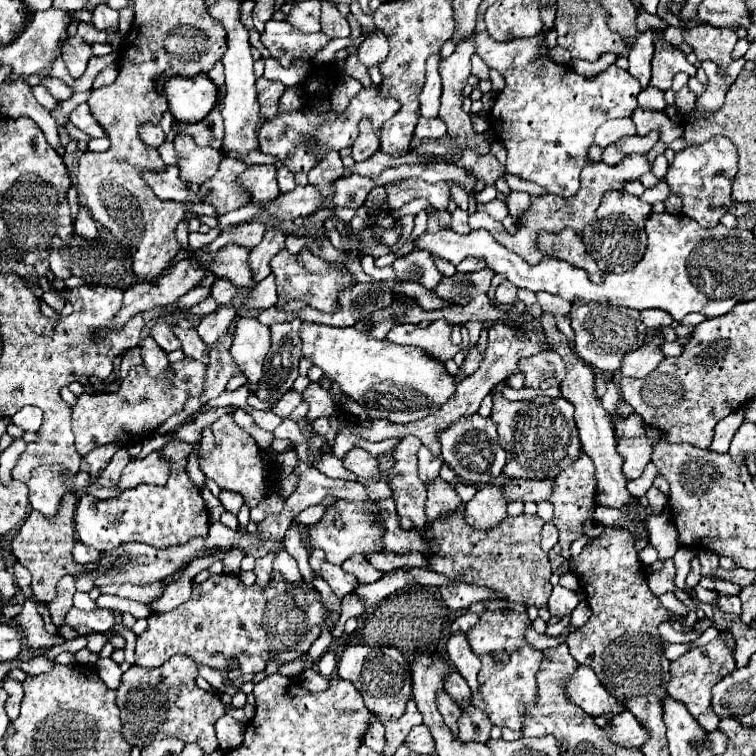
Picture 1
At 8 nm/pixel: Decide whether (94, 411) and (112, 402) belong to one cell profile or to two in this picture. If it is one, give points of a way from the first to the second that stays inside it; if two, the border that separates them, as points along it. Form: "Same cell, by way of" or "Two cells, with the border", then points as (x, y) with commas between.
Same cell, by way of (103, 408)

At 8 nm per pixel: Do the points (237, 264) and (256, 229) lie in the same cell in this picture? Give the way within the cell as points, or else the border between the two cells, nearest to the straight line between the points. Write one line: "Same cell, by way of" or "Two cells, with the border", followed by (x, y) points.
Two cells, with the border (203, 253), (215, 254), (215, 252), (220, 251), (222, 247), (228, 245), (239, 245), (240, 247), (246, 247), (247, 249), (251, 250)

